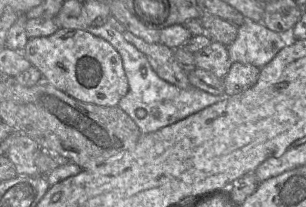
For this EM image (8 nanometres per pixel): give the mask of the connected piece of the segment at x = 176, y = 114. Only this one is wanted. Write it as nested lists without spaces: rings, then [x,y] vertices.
[[[107,22],[102,26],[88,26],[86,31],[106,40],[120,54],[129,89],[117,106],[135,122],[141,134],[152,133],[176,123],[226,97],[212,95],[194,87],[181,89],[161,79],[152,69],[146,56],[127,42],[121,33]]]

